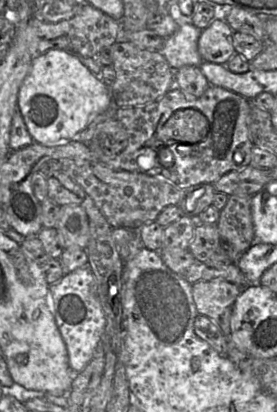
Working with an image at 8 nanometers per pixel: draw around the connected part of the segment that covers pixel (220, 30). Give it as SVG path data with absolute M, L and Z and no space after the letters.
M213 19L204 28L198 40L198 52L205 62L226 64L236 53L233 47L234 31L225 20Z

